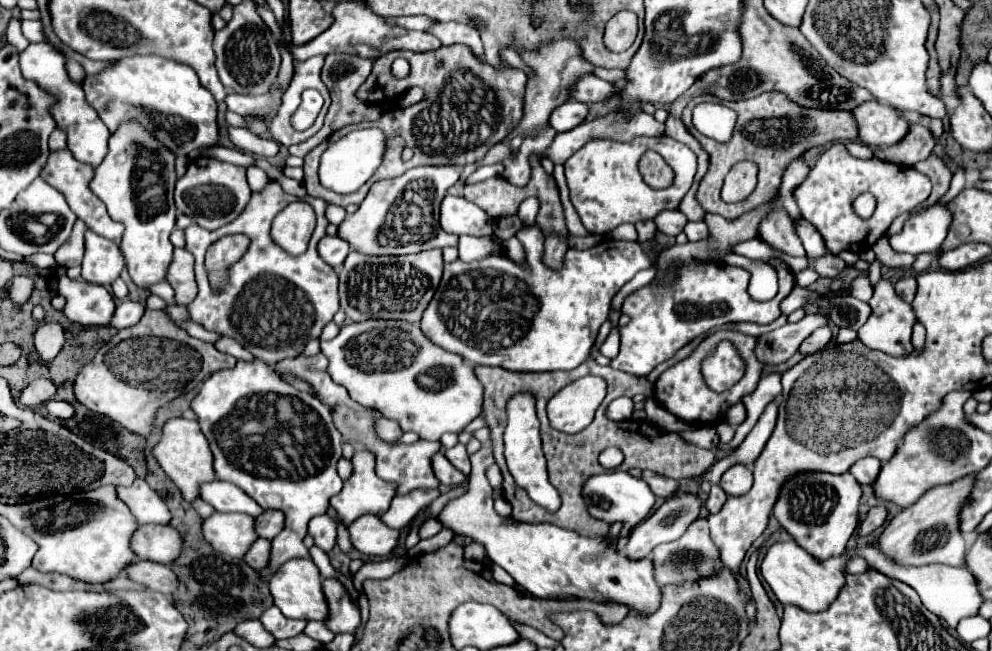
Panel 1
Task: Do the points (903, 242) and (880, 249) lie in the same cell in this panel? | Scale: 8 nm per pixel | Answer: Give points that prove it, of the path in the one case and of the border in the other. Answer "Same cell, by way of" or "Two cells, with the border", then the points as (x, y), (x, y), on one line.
Two cells, with the border (887, 238), (889, 246), (895, 252), (907, 253), (910, 255), (914, 255), (914, 257), (916, 257)

